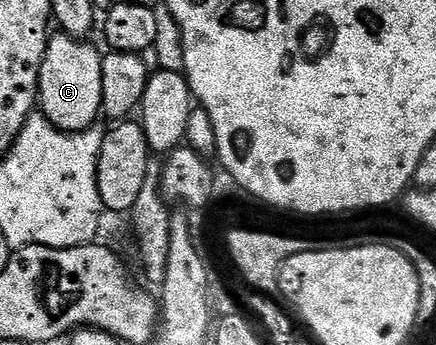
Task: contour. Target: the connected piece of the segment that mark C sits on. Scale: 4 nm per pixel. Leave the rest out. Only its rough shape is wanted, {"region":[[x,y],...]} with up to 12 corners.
{"region":[[49,38],[38,107],[59,131],[101,118],[102,51]]}

